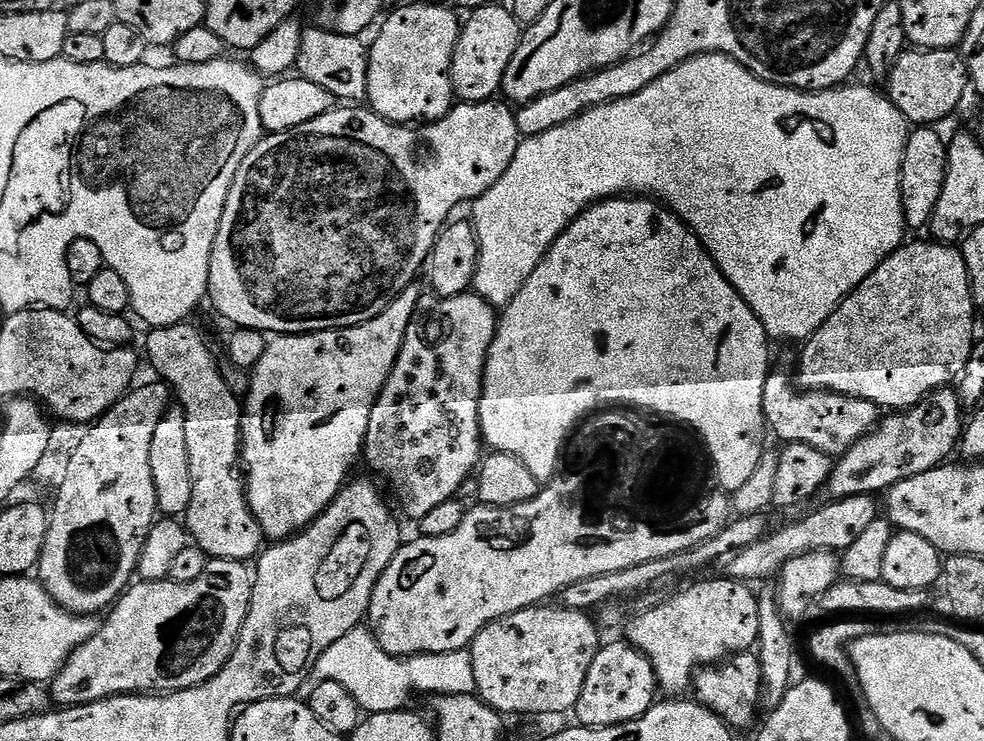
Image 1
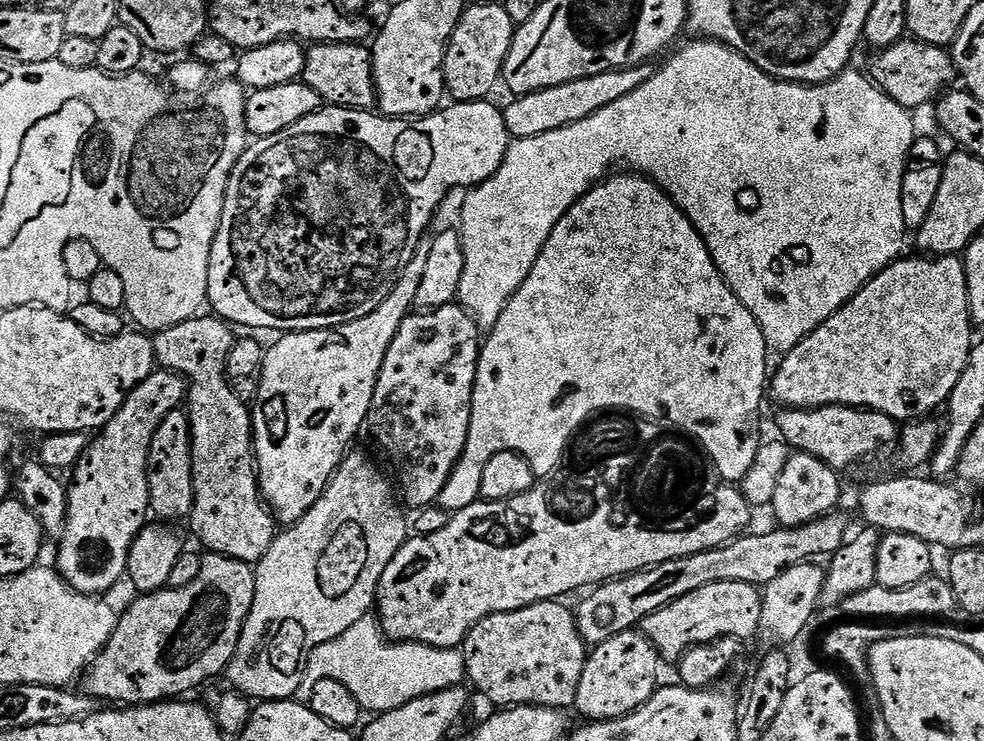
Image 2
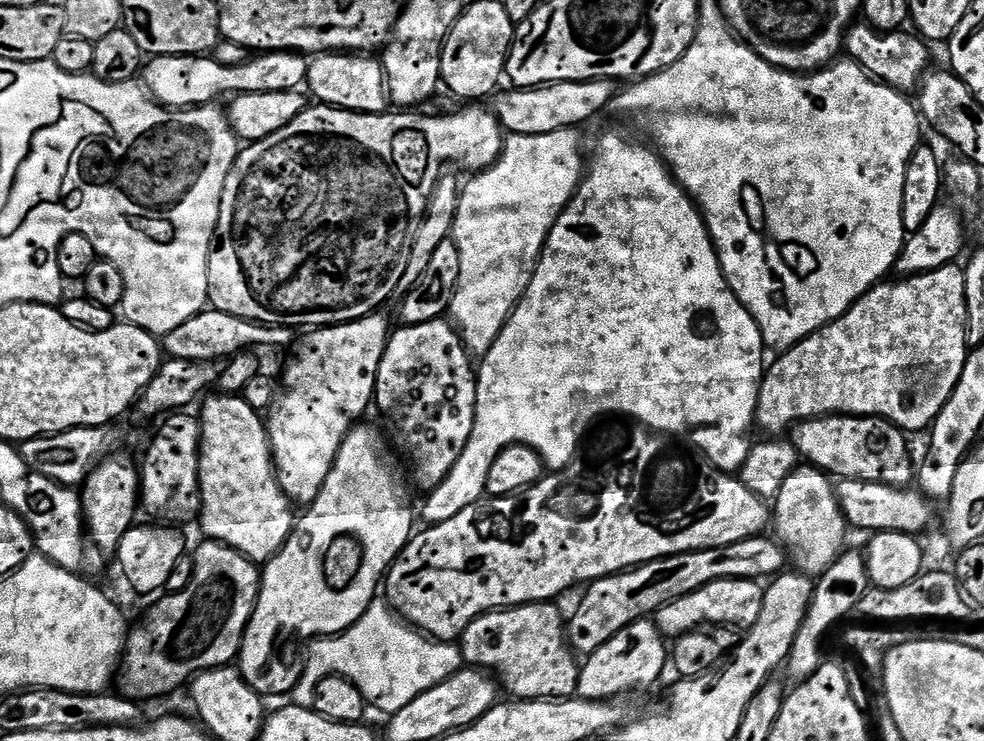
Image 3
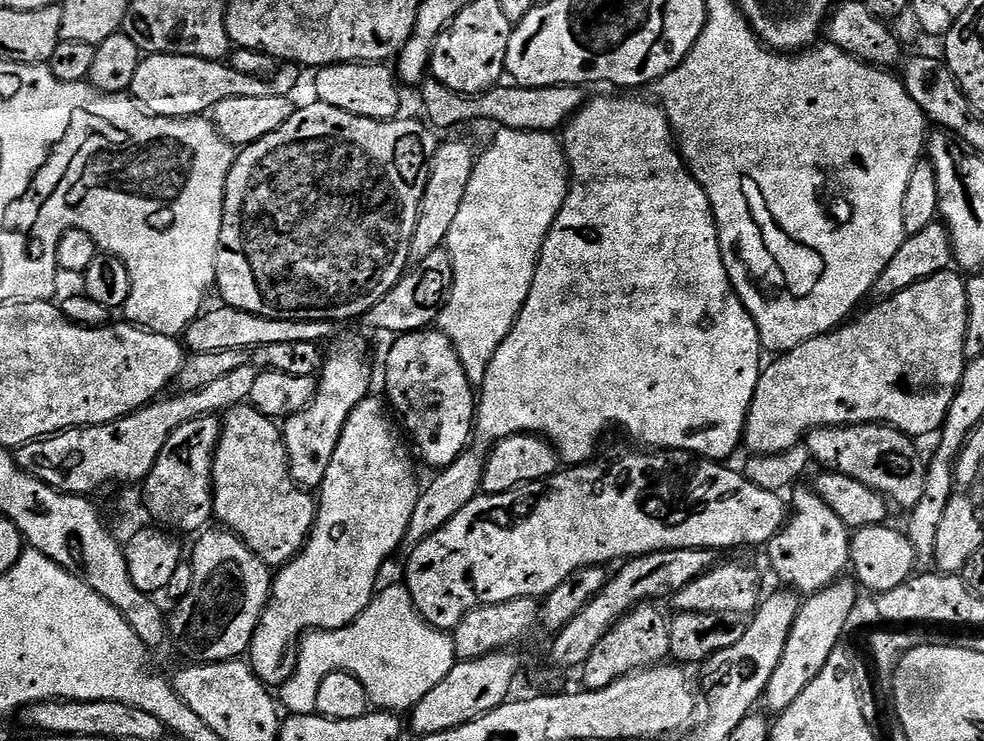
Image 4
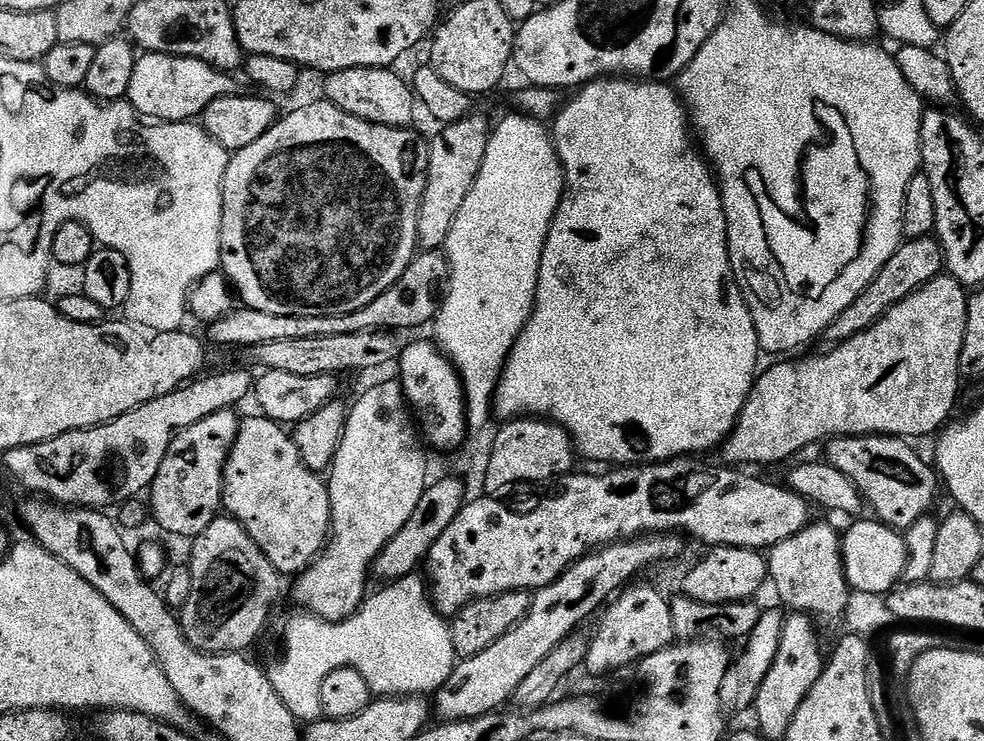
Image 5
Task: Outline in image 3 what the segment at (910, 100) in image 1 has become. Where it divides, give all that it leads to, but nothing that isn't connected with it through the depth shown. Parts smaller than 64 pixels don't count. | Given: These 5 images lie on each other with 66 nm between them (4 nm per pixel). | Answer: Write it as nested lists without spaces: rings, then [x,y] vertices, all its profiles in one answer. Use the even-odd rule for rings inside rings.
[[[856,22],[848,29],[843,51],[875,80],[888,84],[895,92],[912,94],[919,89],[920,81],[924,79],[930,65],[928,65],[929,45],[919,35],[909,32],[901,30],[881,34],[875,28],[868,27],[867,23]]]

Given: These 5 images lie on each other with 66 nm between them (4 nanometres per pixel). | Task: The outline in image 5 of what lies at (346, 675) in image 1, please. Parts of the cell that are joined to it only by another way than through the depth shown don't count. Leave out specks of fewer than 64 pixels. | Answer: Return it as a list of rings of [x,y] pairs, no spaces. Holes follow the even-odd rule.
[[[413,574],[404,580],[393,580],[383,585],[381,592],[373,591],[357,608],[354,615],[346,620],[333,622],[321,620],[319,616],[300,614],[284,628],[284,657],[273,668],[267,669],[274,690],[278,690],[278,698],[286,702],[286,710],[294,714],[297,721],[315,722],[321,719],[320,687],[322,682],[334,670],[353,668],[366,678],[373,693],[380,698],[398,696],[422,696],[435,694],[450,678],[456,669],[458,657],[452,641],[452,630],[449,621],[436,611],[430,599],[430,593],[423,579]]]

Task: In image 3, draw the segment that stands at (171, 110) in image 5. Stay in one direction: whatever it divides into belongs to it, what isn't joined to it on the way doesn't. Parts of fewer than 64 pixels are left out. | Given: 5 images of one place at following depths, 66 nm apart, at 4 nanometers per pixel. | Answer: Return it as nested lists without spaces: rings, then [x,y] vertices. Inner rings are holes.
[[[266,52],[253,55],[242,66],[224,68],[211,55],[157,56],[147,61],[142,83],[152,99],[165,108],[179,110],[202,104],[216,104],[219,96],[233,94],[274,94],[301,87],[306,76],[306,60],[298,52]]]

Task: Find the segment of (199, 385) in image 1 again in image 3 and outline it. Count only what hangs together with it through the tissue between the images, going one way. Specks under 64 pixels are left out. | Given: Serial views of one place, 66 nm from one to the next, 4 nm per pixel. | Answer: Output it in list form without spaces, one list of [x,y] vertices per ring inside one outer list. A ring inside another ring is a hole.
[[[205,310],[198,313],[190,322],[182,322],[182,326],[170,330],[170,334],[163,337],[162,348],[171,359],[174,360],[215,360],[223,361],[225,358],[231,358],[245,350],[251,349],[252,344],[288,344],[294,336],[293,329],[284,328],[280,324],[266,325],[255,324],[253,320],[238,318],[234,314],[226,314],[215,310]],[[215,394],[209,395],[203,401],[204,409],[198,412],[198,419],[200,421],[200,515],[198,517],[198,525],[205,533],[203,534],[207,539],[217,540],[219,544],[230,546],[234,550],[242,553],[247,560],[251,560],[253,564],[260,566],[265,562],[277,556],[282,550],[282,546],[290,538],[293,528],[296,526],[298,519],[297,513],[294,511],[294,505],[289,500],[288,495],[282,490],[282,486],[276,477],[276,463],[272,460],[272,447],[270,446],[270,438],[268,437],[268,425],[262,419],[261,413],[257,409],[251,408],[247,402],[244,401],[243,395],[240,394]]]

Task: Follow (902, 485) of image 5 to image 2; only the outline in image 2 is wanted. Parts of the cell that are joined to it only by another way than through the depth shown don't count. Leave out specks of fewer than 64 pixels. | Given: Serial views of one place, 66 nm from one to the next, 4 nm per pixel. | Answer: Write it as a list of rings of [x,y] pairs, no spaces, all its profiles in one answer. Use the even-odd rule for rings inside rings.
[[[831,404],[821,408],[784,408],[776,416],[776,428],[780,431],[777,432],[779,439],[786,441],[789,448],[806,454],[814,454],[816,458],[822,458],[826,466],[837,470],[852,468],[859,460],[882,451],[887,444],[895,445],[898,440],[897,421],[869,408],[851,408],[845,404]]]

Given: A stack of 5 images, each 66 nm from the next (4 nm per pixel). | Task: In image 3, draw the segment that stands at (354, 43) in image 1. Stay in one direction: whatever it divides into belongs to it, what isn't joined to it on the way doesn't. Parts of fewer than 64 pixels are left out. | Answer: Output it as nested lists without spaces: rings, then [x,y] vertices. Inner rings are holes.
[[[325,52],[313,55],[306,68],[306,88],[309,93],[312,91],[320,99],[317,101],[321,105],[329,108],[341,108],[347,112],[362,114],[380,114],[389,111],[390,108],[384,66],[372,54]]]

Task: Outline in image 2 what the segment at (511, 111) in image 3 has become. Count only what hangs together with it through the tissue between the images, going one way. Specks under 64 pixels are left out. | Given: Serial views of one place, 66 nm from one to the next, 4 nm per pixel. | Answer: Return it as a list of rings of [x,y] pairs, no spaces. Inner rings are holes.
[[[651,63],[641,64],[635,68],[619,68],[606,74],[594,74],[590,78],[562,82],[562,86],[550,86],[546,90],[509,99],[508,108],[503,109],[508,135],[517,140],[534,138],[538,134],[562,130],[562,126],[582,122],[582,118],[590,118],[595,112],[602,110],[602,106],[610,106],[610,102],[618,102],[618,98],[626,98],[626,94],[638,90],[638,86],[650,79],[653,71]]]

